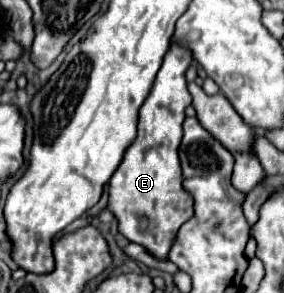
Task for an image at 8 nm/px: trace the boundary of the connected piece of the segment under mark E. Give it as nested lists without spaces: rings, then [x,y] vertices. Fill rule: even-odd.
[[[171,43],[153,89],[139,109],[137,137],[127,147],[121,165],[109,181],[109,209],[119,221],[119,231],[159,259],[167,257],[177,229],[193,217],[193,199],[181,185],[183,179],[177,155],[183,137],[181,123],[185,119],[185,107],[191,105],[185,79],[185,71],[191,61],[193,57],[189,49],[179,43]]]

